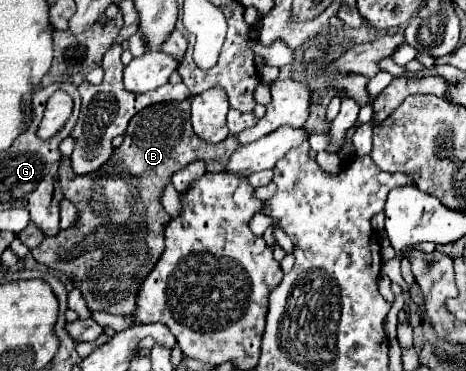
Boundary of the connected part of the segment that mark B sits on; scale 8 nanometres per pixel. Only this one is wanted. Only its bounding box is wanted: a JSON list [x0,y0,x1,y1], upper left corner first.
[32,99,240,315]

